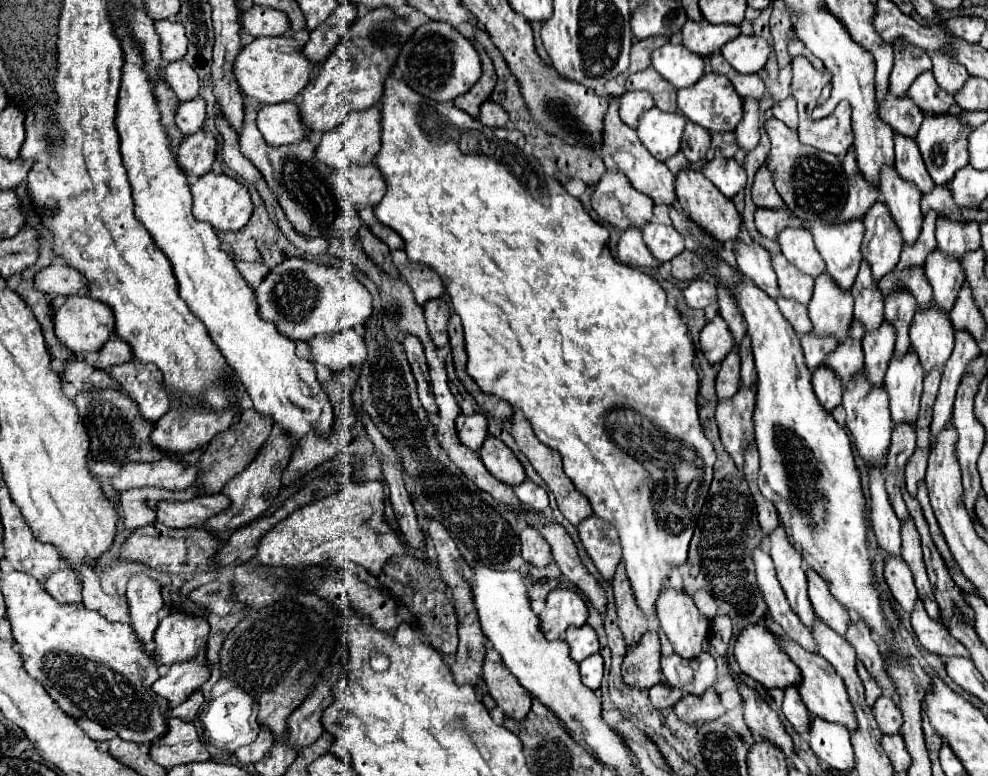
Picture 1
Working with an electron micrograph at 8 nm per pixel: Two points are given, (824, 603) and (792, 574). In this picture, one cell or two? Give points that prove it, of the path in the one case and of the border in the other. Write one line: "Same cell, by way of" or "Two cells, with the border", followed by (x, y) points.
Two cells, with the border (806, 569), (808, 581), (808, 596), (811, 600), (811, 605), (813, 606), (816, 618)

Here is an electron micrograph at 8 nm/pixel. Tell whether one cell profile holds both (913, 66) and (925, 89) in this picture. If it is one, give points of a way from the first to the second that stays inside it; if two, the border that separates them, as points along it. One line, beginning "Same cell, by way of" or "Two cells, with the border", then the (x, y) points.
Two cells, with the border (907, 94), (909, 87), (911, 87), (913, 81), (915, 81), (915, 79), (917, 79), (917, 77), (919, 77), (921, 73), (926, 73), (932, 70)

